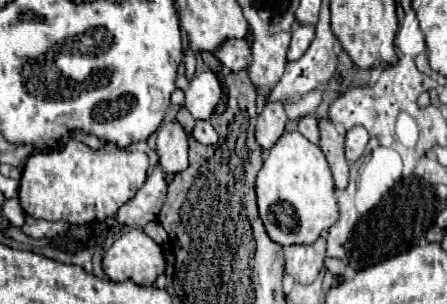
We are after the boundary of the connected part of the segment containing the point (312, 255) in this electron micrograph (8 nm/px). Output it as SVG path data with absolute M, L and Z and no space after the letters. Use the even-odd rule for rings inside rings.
M318 238L308 246L286 246L286 274L290 274L300 284L312 284L320 270L324 268L326 258L326 240Z

